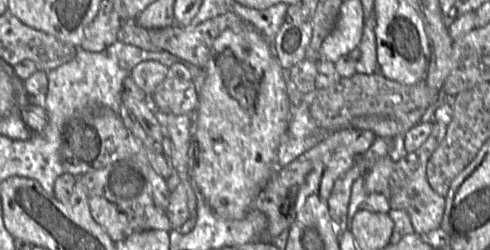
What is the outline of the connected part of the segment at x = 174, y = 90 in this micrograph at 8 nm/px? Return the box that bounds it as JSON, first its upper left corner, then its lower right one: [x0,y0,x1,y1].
[153,76,199,115]

